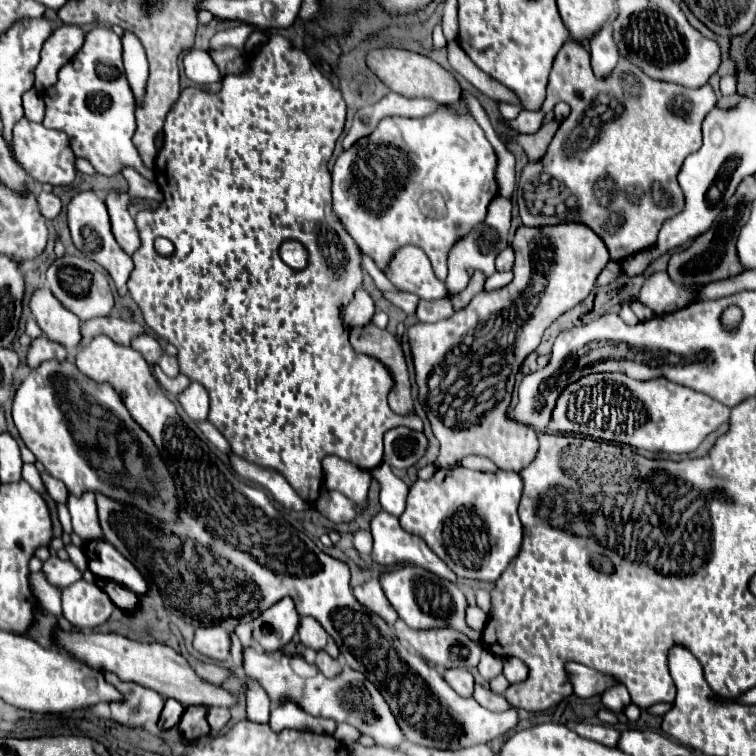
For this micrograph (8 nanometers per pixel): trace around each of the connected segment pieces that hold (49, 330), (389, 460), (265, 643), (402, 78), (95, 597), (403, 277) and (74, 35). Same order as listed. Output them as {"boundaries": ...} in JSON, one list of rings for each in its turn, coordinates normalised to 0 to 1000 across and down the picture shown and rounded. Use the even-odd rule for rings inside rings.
{"boundaries":[[[[63,381],[45,384],[37,405],[61,447],[79,452],[93,463],[106,460],[106,423],[101,415],[90,413]]],[[[526,563],[508,574],[508,611],[519,619],[548,616],[563,601],[563,595],[566,579],[561,571]]],[[[376,791],[365,796],[360,804],[349,807],[333,823],[333,841],[344,852],[349,862],[373,860],[394,833],[397,815],[386,799],[386,794]]],[[[508,63],[508,66],[492,66],[487,71],[487,85],[508,106],[508,111],[524,124],[540,130],[566,130],[566,132],[577,132],[579,138],[601,138],[608,132],[608,111],[603,108],[603,103],[566,74],[540,66]]],[[[103,767],[82,780],[82,812],[93,825],[108,833],[138,825],[148,807],[151,799],[143,786],[122,770]]],[[[550,325],[529,328],[529,333],[516,341],[508,362],[524,381],[561,397],[585,394],[590,386],[587,373],[577,370],[566,339]]],[[[85,32],[74,37],[66,50],[58,56],[56,71],[53,71],[53,85],[48,87],[48,108],[45,116],[50,122],[61,119],[74,108],[77,93],[95,79],[95,74],[108,63],[111,58],[111,40],[106,34],[93,34]]]]}

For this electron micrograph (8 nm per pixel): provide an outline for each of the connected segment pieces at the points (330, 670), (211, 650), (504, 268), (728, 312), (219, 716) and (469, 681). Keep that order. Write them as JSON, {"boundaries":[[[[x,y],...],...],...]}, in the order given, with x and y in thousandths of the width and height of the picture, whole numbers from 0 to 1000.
{"boundaries":[[[[421,862],[418,865],[418,881],[423,884],[423,889],[434,897],[444,897],[452,889],[452,878],[442,870],[437,870],[431,862]]],[[[265,828],[257,839],[257,857],[280,870],[280,873],[302,873],[304,860],[304,841],[302,833],[294,828]]],[[[672,325],[669,331],[664,331],[659,336],[659,341],[656,341],[656,357],[659,360],[672,360],[672,357],[677,357],[677,349],[680,349],[680,333]]],[[[966,405],[958,410],[954,425],[963,437],[971,437],[981,421],[981,411],[974,405]]],[[[275,937],[275,939],[272,939],[272,952],[275,952],[275,958],[278,958],[278,966],[280,966],[283,971],[288,971],[288,968],[296,966],[296,960],[302,958],[302,952],[304,952],[304,939],[299,939],[299,937]]],[[[595,884],[587,886],[587,899],[608,918],[608,921],[624,921],[627,918],[627,897],[619,886],[611,884]]]]}

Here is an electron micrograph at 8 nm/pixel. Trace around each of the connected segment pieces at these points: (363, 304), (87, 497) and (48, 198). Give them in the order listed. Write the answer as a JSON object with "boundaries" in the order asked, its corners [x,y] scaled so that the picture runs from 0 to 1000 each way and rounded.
{"boundaries":[[[[474,384],[468,397],[455,407],[455,429],[463,434],[481,434],[489,429],[496,415],[496,403],[484,384]]],[[[111,651],[106,657],[91,653],[89,672],[98,705],[103,706],[111,717],[132,712],[132,693],[130,693],[127,664],[122,651]]],[[[53,254],[50,257],[50,272],[53,272],[53,283],[58,286],[58,288],[74,288],[77,286],[77,280],[79,280],[79,262],[77,259],[71,259],[71,257],[63,257],[63,254]]]]}

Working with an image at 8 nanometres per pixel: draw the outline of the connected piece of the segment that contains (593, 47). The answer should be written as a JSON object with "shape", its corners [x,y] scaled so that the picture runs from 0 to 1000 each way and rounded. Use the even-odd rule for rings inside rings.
{"shape":[[[807,29],[802,32],[802,37],[796,37],[796,42],[791,42],[780,53],[780,77],[783,77],[786,101],[791,101],[794,106],[802,106],[810,98],[810,90],[815,90],[820,74],[815,69],[815,58],[810,53]]]}

